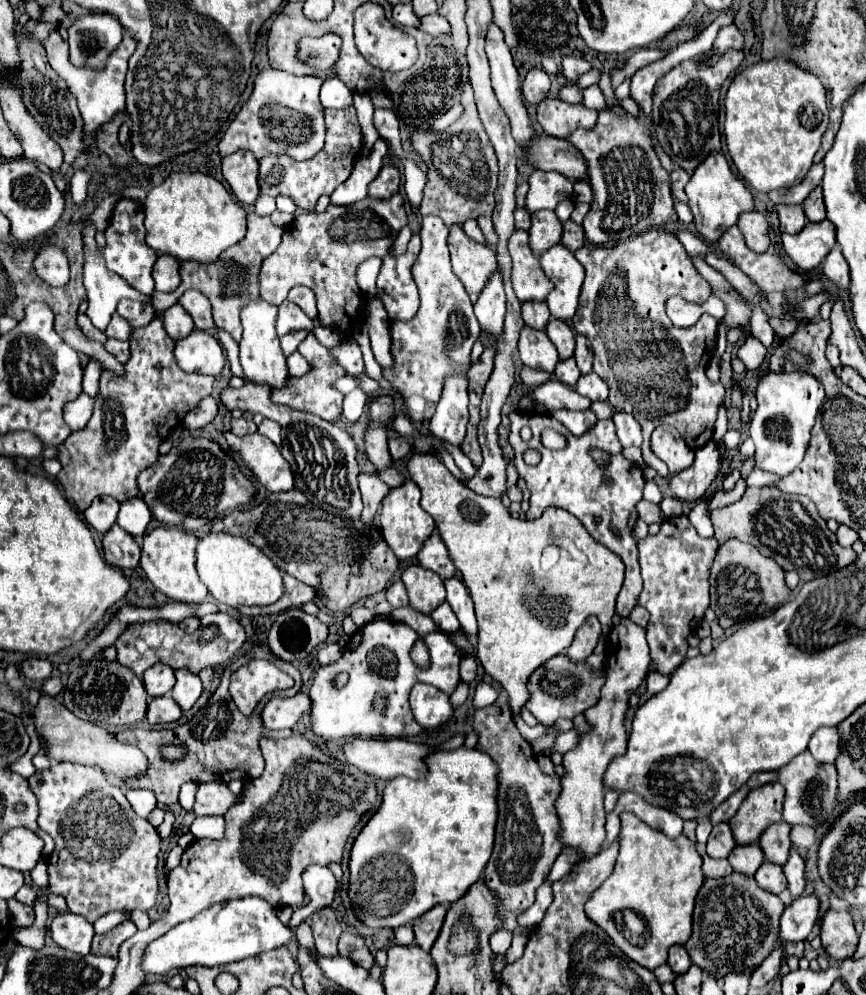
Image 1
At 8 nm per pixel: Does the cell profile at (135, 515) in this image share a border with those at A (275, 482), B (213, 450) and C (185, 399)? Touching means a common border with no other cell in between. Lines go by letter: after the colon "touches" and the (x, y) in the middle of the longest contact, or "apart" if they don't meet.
A: apart
B: touches (146, 504)
C: touches (130, 497)

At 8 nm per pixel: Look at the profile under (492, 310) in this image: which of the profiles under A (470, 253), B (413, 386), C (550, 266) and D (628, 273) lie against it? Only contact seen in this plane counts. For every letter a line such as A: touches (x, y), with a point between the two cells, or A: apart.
A: touches (484, 285)
B: touches (476, 317)
C: apart
D: apart

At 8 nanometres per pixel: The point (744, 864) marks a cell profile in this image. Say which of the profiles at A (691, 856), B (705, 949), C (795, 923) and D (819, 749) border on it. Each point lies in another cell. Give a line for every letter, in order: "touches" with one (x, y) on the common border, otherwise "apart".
A: apart
B: touches (744, 873)
C: apart
D: apart

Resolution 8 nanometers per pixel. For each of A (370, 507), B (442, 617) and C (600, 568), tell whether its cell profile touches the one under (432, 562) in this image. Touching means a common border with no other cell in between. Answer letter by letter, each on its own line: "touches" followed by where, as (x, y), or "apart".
A: apart
B: apart
C: touches (447, 551)

